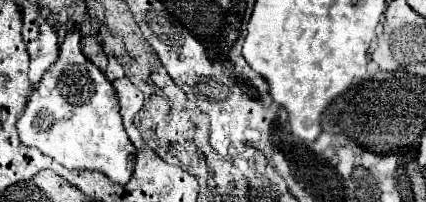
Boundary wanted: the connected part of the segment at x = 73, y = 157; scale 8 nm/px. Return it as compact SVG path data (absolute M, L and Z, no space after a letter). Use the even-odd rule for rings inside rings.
M78 26L64 36L58 60L34 86L16 128L26 146L38 148L66 168L98 170L116 184L126 184L134 174L136 148L122 126L118 94L106 74L82 54Z

